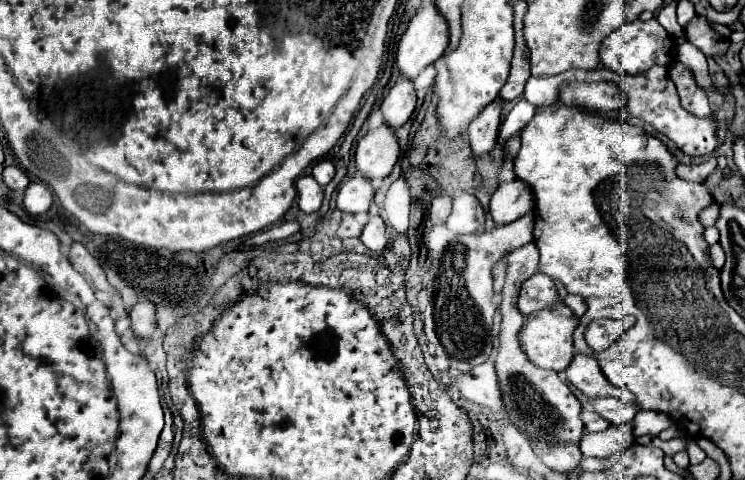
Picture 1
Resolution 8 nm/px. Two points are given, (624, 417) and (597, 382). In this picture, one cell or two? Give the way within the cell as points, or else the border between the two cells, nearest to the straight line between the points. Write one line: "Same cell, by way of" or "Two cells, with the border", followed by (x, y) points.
Two cells, with the border (593, 399), (603, 397), (616, 397), (620, 400), (623, 400), (624, 402), (637, 405)

